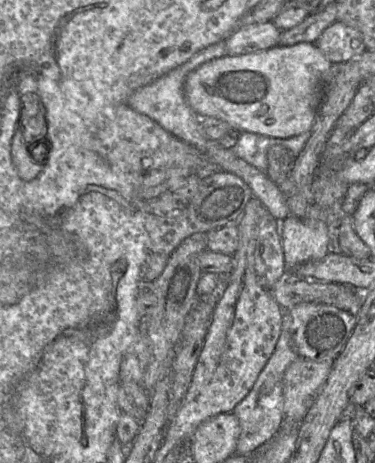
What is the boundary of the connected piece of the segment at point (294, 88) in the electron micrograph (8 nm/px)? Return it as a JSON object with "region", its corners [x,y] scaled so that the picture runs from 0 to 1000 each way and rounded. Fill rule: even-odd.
{"region":[[[795,93],[779,99],[733,99],[704,110],[656,119],[603,119],[560,130],[509,153],[491,179],[491,205],[499,225],[531,253],[571,253],[605,263],[619,279],[637,285],[693,289],[728,298],[776,298],[811,285],[829,283],[840,268],[851,235],[861,222],[867,190],[883,164],[888,138],[864,121],[840,93]]]}

